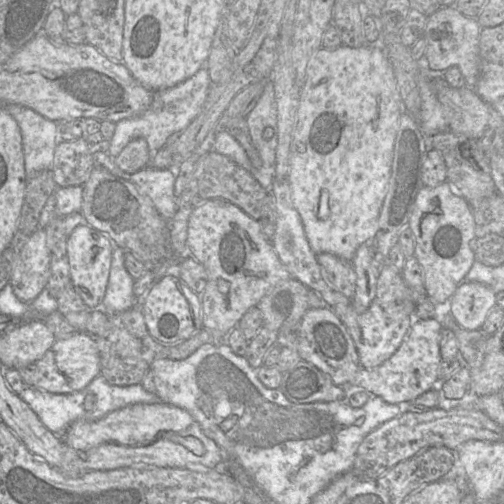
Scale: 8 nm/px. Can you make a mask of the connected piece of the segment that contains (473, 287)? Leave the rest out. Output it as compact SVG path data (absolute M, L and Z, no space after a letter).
M461 282L450 297L450 313L467 330L482 328L487 315L496 306L496 293L481 282Z

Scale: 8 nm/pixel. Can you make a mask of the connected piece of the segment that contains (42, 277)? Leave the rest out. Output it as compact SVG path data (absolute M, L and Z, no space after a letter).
M44 228L36 229L13 262L9 283L23 302L34 300L46 288L50 276L50 252Z

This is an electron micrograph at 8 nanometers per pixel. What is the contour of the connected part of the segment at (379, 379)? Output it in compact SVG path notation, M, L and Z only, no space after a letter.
M435 319L414 321L396 352L381 365L365 369L361 367L347 387L364 388L368 393L382 398L389 404L410 403L440 383L438 369L442 361L440 339L442 325Z

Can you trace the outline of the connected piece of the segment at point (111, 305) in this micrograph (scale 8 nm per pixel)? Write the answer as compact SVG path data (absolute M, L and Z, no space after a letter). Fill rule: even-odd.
M114 246L107 288L101 303L101 309L109 315L140 305L140 299L133 292L135 280L124 265L124 253L121 247Z

